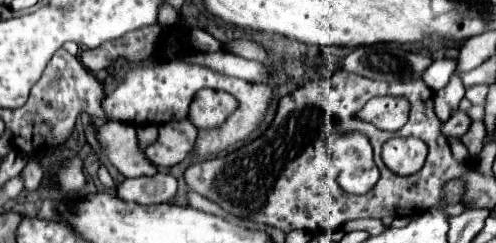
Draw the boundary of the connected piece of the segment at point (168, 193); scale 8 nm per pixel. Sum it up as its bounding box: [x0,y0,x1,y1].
[117,172,177,204]

